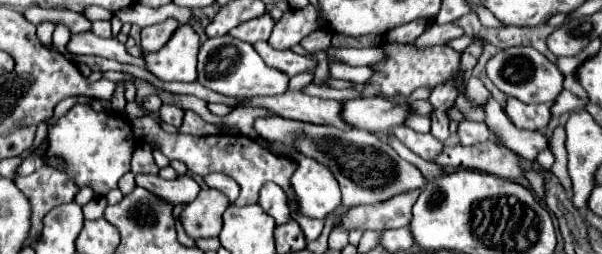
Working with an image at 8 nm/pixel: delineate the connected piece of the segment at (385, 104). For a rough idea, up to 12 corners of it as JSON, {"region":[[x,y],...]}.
{"region":[[344,101],[344,123],[372,133],[402,125],[406,103]]}

